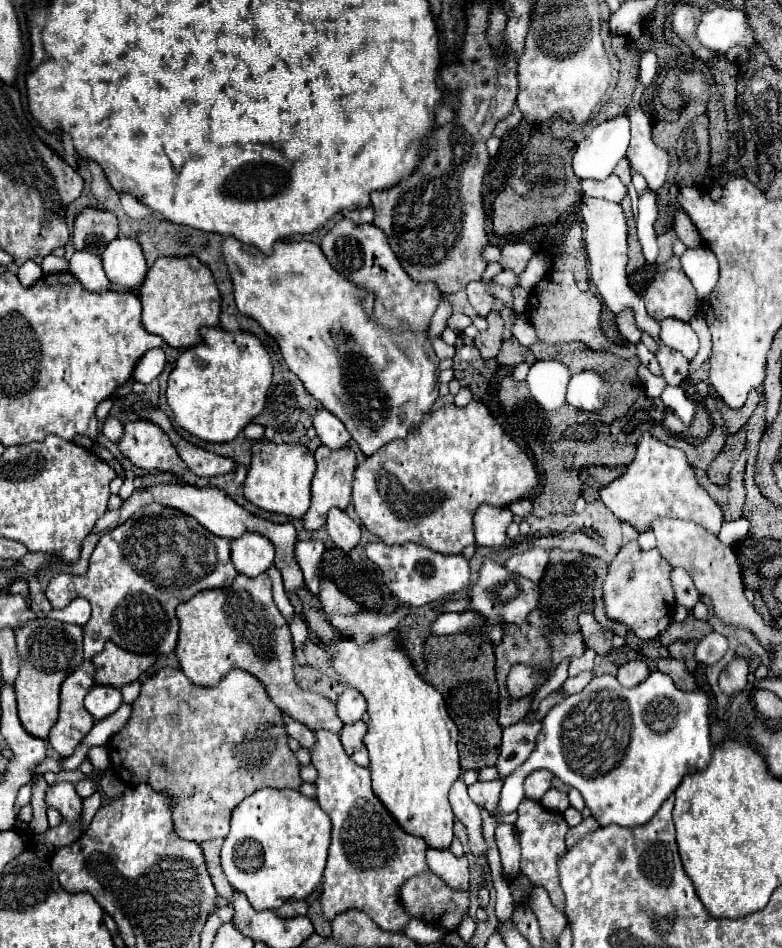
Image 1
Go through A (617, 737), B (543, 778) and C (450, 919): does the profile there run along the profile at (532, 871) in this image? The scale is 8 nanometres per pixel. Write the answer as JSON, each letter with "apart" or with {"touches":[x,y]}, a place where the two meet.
{"A":{"touches":[519,803]},"B":{"touches":[532,799]},"C":"apart"}

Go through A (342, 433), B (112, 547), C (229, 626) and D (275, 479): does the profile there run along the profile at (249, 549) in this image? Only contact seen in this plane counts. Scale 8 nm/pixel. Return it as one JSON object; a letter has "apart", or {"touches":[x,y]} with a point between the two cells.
{"A":"apart","B":{"touches":[231,558]},"C":{"touches":[251,576]},"D":"apart"}

